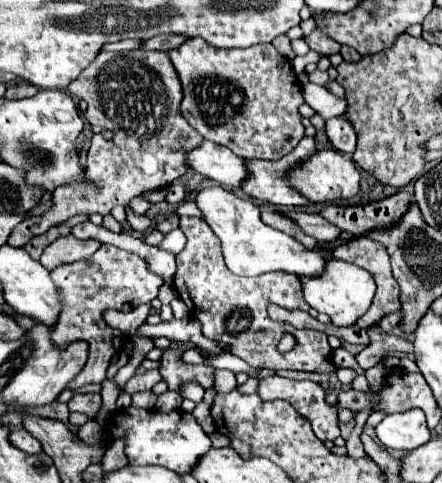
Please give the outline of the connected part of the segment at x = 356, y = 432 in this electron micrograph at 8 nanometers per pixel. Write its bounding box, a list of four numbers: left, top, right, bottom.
[345,413,367,459]

